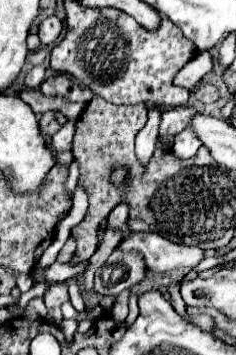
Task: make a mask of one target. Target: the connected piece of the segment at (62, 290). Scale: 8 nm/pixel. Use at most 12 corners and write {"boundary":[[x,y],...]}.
{"boundary":[[65,284],[47,288],[47,322],[61,324],[61,305],[69,301]]}

